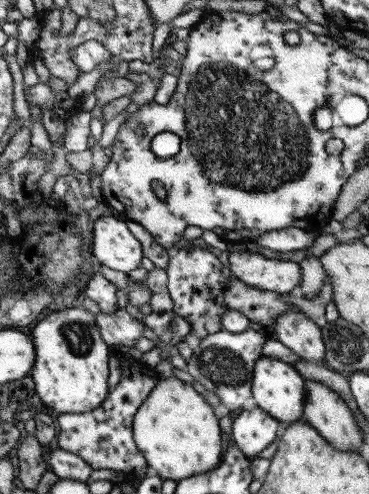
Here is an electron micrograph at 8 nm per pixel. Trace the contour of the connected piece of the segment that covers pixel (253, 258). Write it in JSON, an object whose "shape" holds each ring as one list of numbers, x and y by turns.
{"shape":[[247,250,228,251,228,266,232,276,261,291,291,293,301,281,300,266,295,262,264,257]]}

